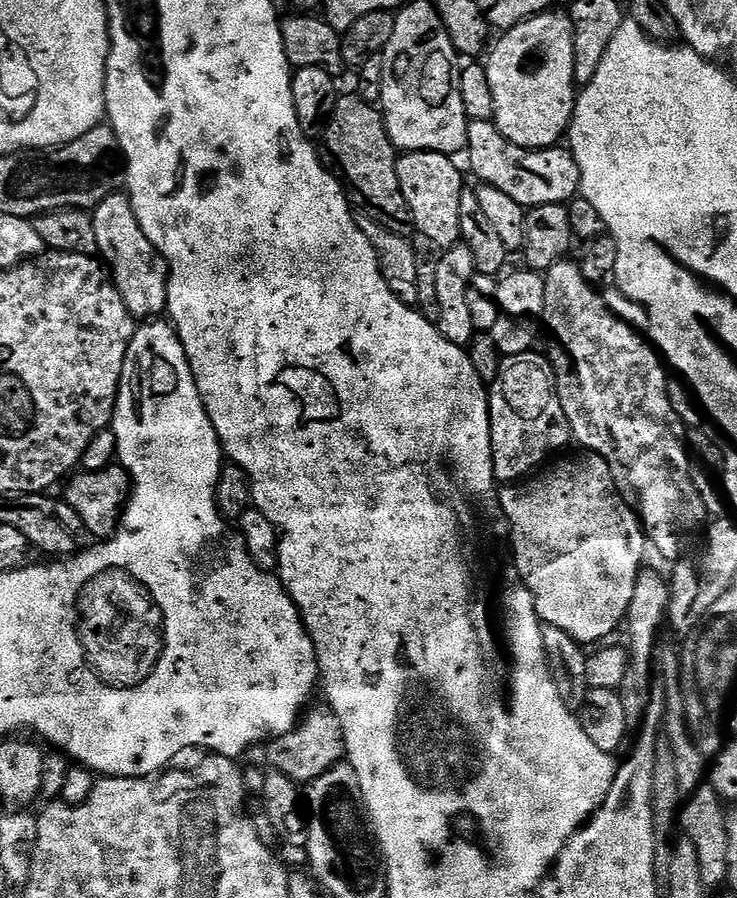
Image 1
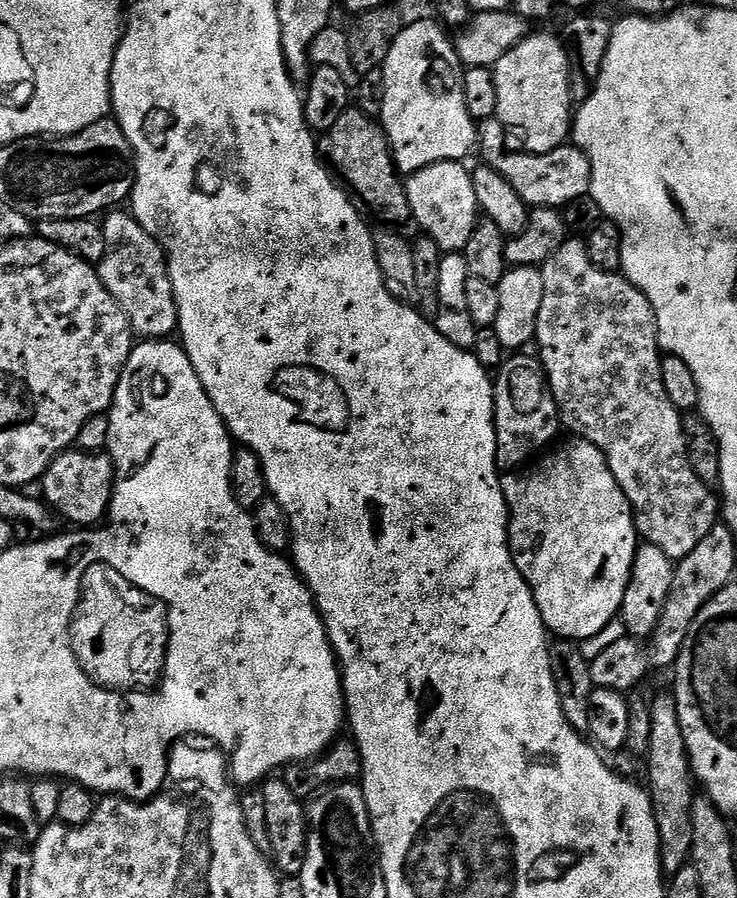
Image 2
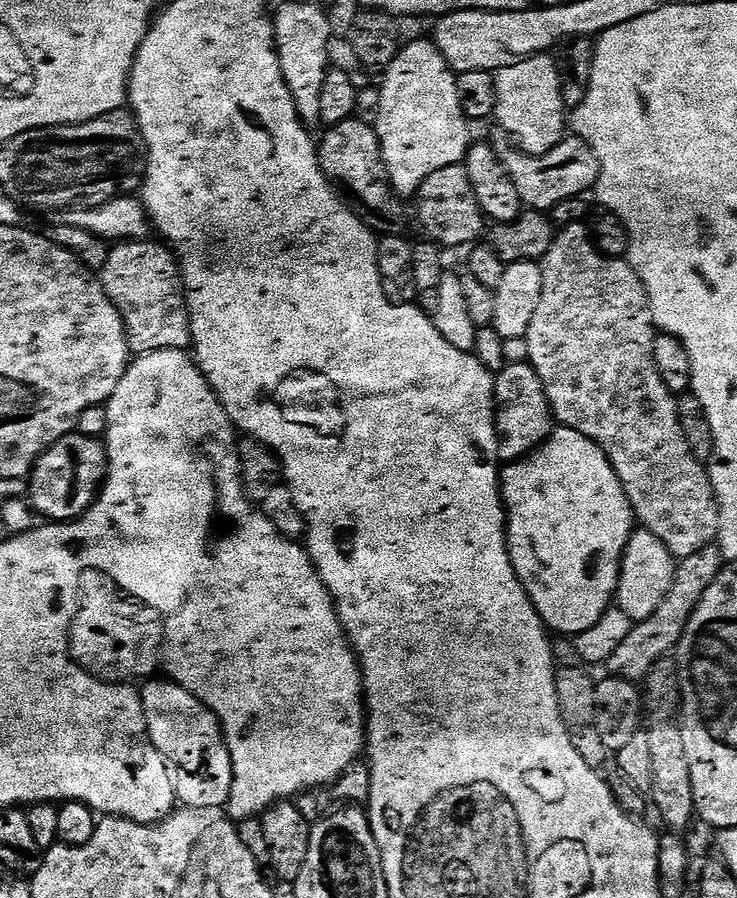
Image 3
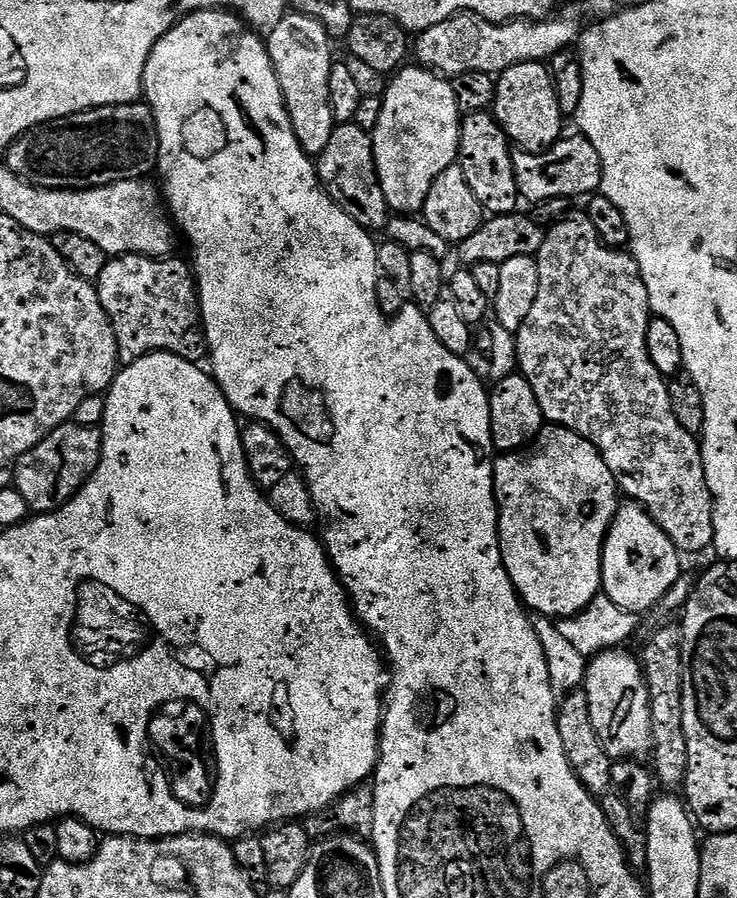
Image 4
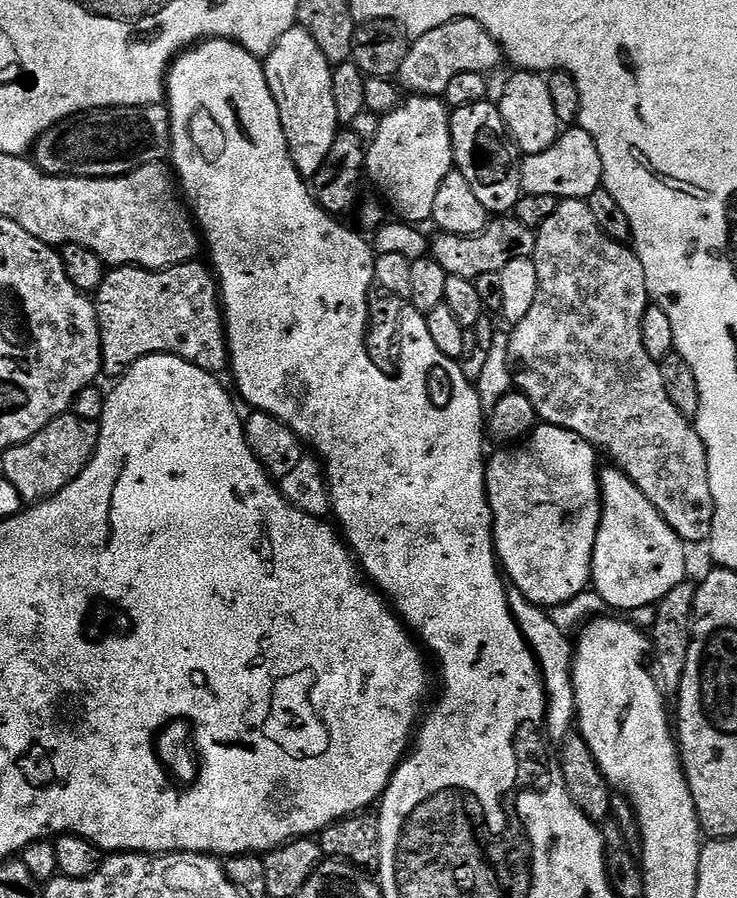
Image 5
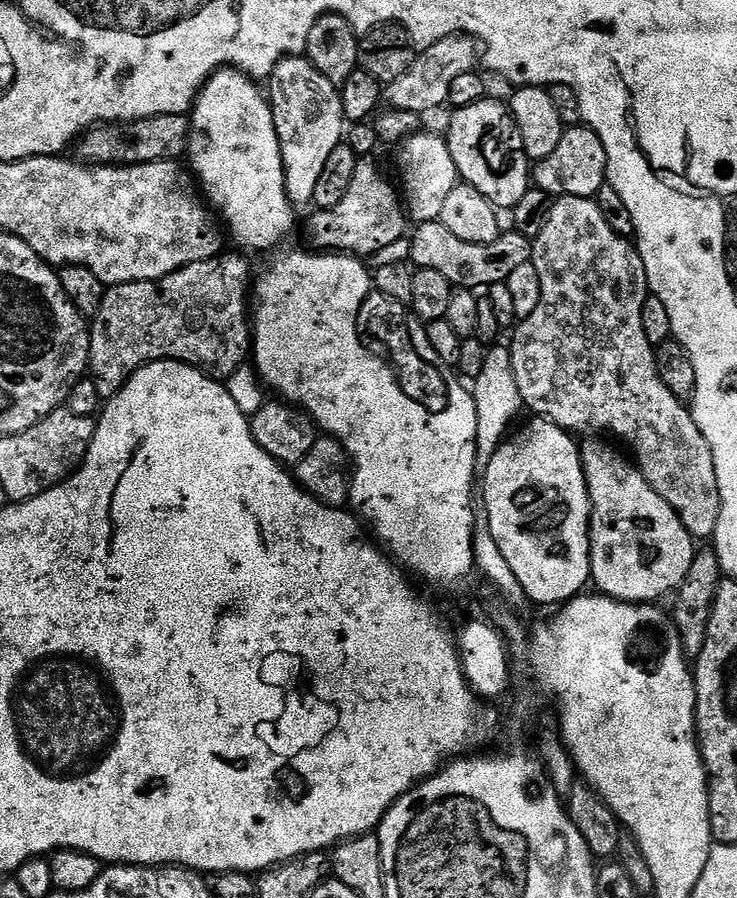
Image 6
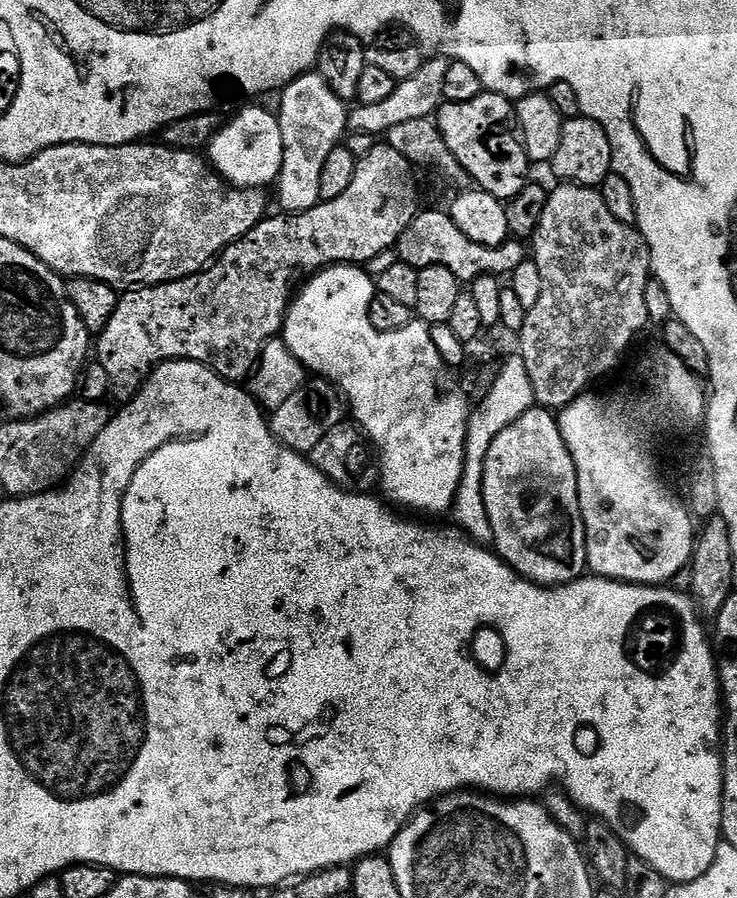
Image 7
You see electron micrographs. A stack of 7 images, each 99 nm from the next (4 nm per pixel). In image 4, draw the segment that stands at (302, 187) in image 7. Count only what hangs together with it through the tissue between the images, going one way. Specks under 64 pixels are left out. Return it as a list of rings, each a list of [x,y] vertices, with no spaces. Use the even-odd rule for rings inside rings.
[[[289,11],[282,22],[278,22],[278,26],[267,33],[266,43],[278,86],[284,95],[284,105],[294,126],[294,134],[307,156],[319,158],[337,126],[330,110],[330,70],[334,57],[329,34],[313,16]]]

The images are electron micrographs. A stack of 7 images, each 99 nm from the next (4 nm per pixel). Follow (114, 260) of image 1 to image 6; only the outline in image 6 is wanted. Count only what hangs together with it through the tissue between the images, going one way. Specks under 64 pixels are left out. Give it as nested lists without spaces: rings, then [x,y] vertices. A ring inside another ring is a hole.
[[[189,260],[157,276],[116,278],[105,287],[104,301],[95,309],[96,371],[94,379],[105,393],[117,392],[138,366],[148,360],[185,360],[217,378],[229,378],[246,360],[246,337],[242,327],[242,284],[236,272],[220,260]]]

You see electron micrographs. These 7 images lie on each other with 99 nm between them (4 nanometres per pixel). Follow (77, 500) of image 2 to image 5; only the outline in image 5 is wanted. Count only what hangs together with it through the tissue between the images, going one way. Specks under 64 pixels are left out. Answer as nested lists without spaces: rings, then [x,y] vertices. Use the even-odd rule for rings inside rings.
[[[73,414],[54,418],[54,422],[50,422],[50,426],[34,434],[34,438],[3,453],[3,479],[14,482],[18,494],[22,494],[26,502],[49,500],[66,486],[70,486],[70,482],[74,482],[74,478],[82,474],[82,470],[86,470],[99,440],[100,426],[95,420],[83,420]]]

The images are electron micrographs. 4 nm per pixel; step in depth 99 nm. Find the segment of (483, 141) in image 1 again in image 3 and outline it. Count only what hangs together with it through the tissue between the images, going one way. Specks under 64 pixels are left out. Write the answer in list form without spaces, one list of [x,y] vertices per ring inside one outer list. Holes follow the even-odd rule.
[[[565,138],[558,146],[554,146],[554,150],[541,156],[528,156],[524,152],[513,150],[508,153],[505,151],[502,159],[522,202],[529,209],[543,213],[558,206],[558,202],[575,200],[591,193],[600,177],[600,167],[594,150],[590,150],[586,141],[579,138]]]

